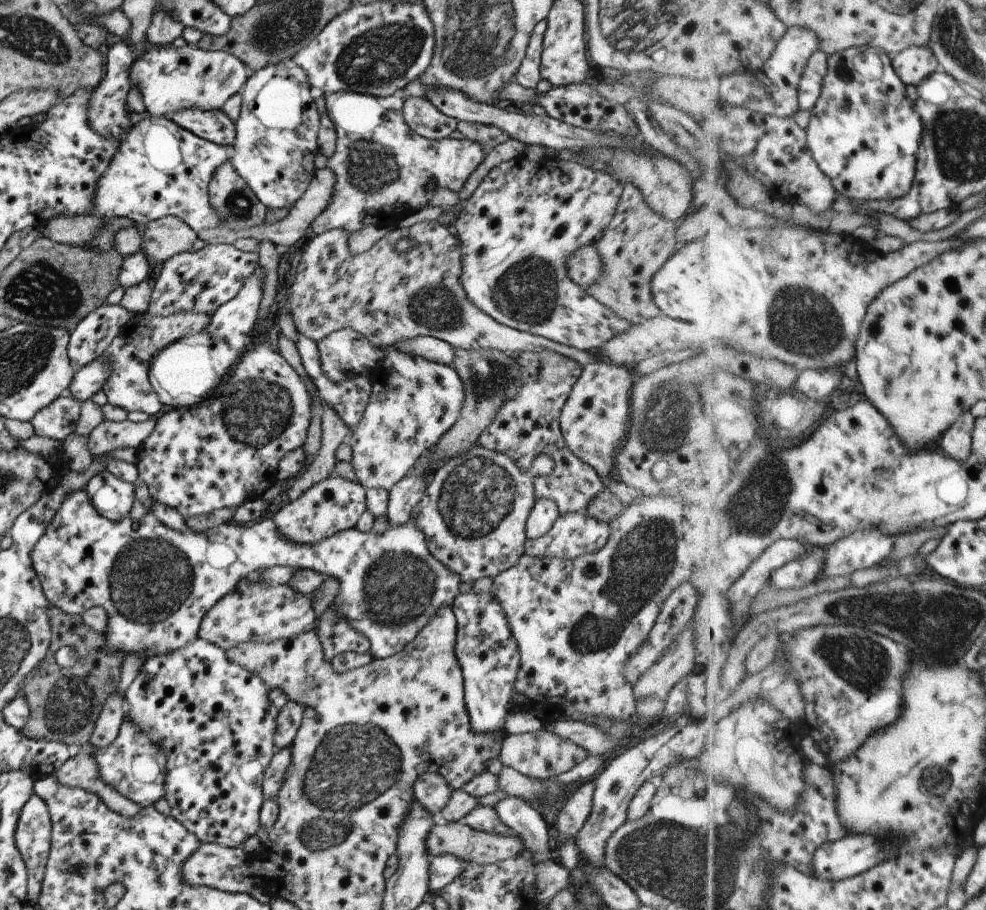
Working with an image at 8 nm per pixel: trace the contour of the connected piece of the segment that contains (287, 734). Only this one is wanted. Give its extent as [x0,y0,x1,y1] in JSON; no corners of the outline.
[272,699,304,751]

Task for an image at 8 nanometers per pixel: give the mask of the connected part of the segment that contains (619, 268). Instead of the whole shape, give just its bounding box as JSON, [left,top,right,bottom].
[585,182,678,325]

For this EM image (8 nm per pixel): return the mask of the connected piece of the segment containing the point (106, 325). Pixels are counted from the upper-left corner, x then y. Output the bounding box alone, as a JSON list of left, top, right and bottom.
[68,304,133,370]

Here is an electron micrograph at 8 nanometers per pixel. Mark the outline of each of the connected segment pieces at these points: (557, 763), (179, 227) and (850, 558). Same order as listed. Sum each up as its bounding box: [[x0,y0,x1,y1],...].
[[499,728,589,781],[141,216,196,264],[822,532,896,578]]

